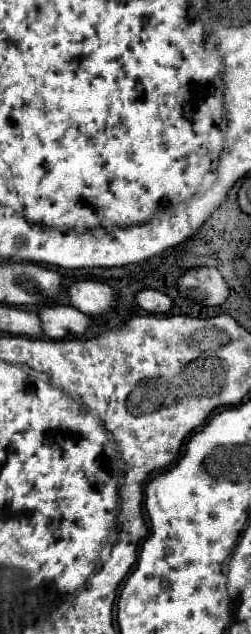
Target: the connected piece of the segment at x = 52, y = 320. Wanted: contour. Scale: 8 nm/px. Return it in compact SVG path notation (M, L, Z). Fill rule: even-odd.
M63 304L43 306L39 308L37 316L41 320L43 334L53 340L61 340L67 336L81 336L91 326L89 316L85 316L73 306L63 306Z

